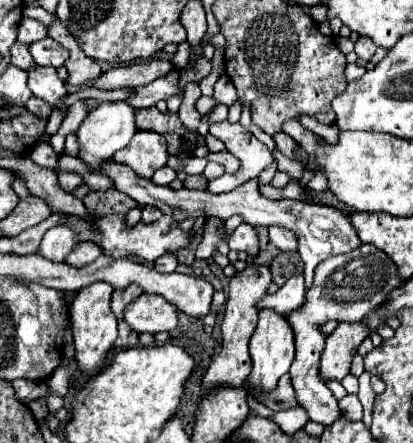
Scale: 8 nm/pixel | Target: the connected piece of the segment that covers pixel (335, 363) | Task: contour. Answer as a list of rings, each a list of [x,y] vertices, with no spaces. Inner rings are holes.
[[[341,322],[333,334],[327,336],[325,350],[321,354],[321,380],[343,380],[349,374],[353,354],[357,352],[359,344],[369,336],[365,324],[345,324]]]

